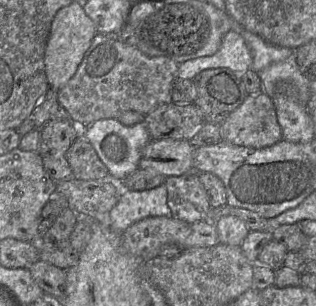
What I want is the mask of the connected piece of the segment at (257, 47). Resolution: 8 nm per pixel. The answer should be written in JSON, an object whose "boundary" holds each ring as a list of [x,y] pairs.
{"boundary":[[[232,22],[232,29],[244,38],[252,55],[251,70],[256,73],[272,64],[286,60],[293,53],[290,48],[266,42],[258,35],[245,30],[237,22]]]}

